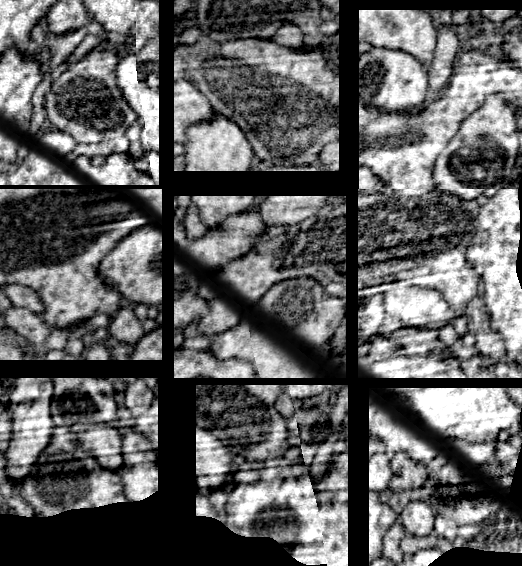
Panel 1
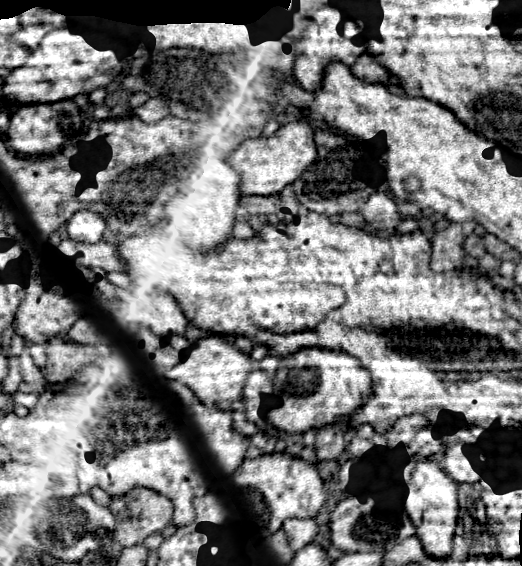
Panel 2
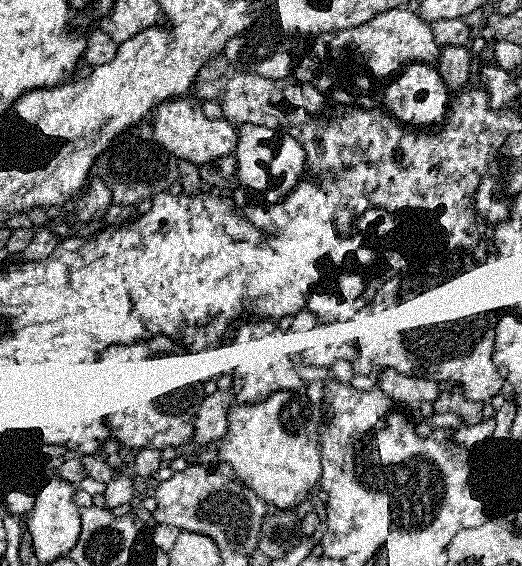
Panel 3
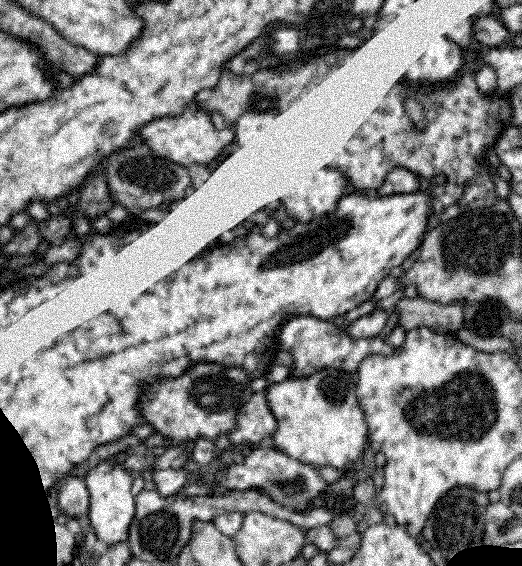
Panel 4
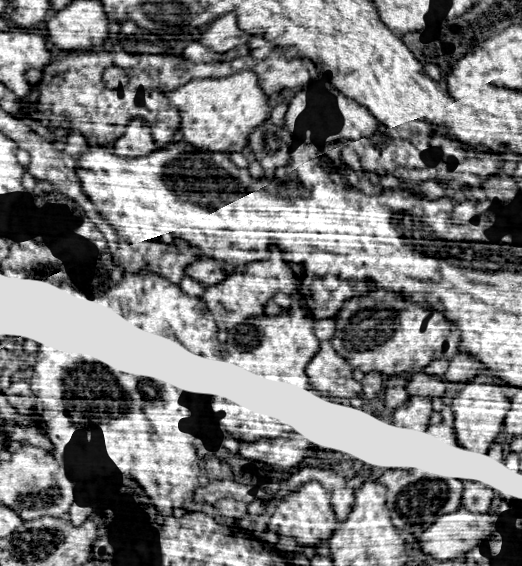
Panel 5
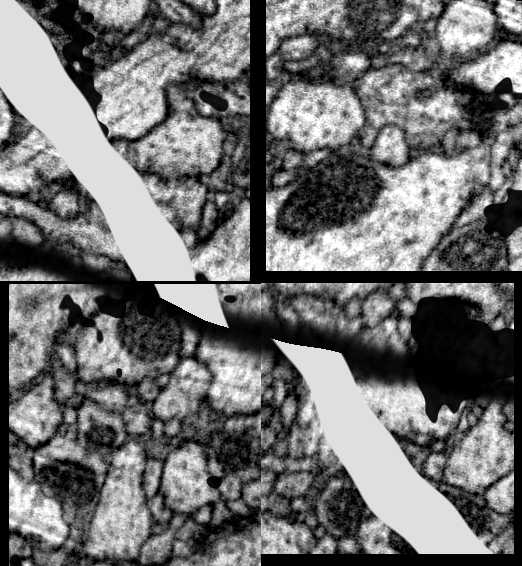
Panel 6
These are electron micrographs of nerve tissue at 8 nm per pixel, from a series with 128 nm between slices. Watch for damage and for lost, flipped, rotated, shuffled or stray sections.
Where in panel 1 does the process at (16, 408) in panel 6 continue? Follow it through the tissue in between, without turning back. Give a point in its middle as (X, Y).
(29, 403)

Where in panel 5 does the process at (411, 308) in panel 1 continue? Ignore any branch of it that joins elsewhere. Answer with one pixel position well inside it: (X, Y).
(142, 256)

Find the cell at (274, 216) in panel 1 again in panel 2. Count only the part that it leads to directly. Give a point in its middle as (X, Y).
(106, 255)

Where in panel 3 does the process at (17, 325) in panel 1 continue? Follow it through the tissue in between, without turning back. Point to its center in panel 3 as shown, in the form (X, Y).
(71, 471)

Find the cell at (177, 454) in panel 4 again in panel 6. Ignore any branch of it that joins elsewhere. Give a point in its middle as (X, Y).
(136, 420)

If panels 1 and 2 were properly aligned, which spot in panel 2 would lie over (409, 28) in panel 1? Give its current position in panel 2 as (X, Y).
(25, 91)

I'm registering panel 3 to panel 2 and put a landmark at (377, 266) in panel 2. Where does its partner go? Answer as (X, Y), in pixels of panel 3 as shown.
(100, 257)

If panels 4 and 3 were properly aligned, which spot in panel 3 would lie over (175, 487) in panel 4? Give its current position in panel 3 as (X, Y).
(121, 498)

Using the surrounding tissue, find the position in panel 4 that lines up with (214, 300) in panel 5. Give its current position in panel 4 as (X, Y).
(357, 347)

